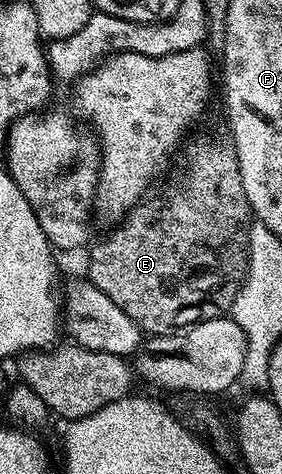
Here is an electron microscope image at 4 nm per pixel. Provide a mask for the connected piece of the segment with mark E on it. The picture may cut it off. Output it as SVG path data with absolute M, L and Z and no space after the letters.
M196 135L180 152L181 168L177 176L158 195L146 194L125 214L111 235L88 248L89 282L103 289L103 293L107 293L107 297L111 297L111 301L115 301L115 305L119 305L119 309L123 309L123 313L127 313L127 317L131 317L149 337L171 335L195 323L222 318L232 312L235 297L245 282L245 237L251 212L247 193L243 193L243 177L239 173L233 140Z

